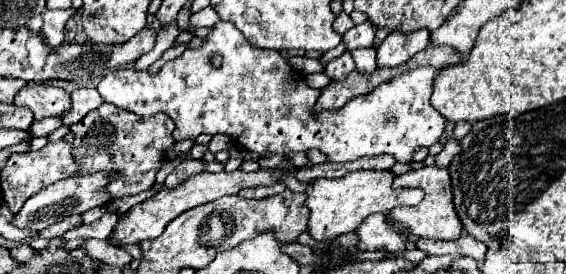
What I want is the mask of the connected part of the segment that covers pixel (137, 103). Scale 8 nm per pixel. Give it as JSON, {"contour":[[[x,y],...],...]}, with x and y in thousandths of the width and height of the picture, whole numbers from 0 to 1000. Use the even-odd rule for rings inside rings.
{"contour":[[[387,80],[376,95],[376,117],[362,139],[355,175],[330,175],[316,212],[288,234],[277,270],[263,270],[263,255],[242,248],[207,248],[193,263],[171,314],[175,343],[186,372],[196,372],[217,401],[239,409],[246,423],[267,423],[277,409],[292,409],[306,445],[306,504],[330,511],[348,504],[352,489],[401,489],[415,526],[436,540],[440,555],[468,562],[511,562],[511,555],[539,555],[546,540],[567,547],[585,591],[613,591],[634,569],[663,569],[663,562],[691,562],[701,591],[726,591],[726,562],[733,540],[758,540],[769,526],[786,467],[786,431],[761,387],[761,314],[769,263],[761,248],[733,248],[723,270],[708,270],[691,299],[677,299],[666,328],[631,350],[617,365],[599,401],[574,401],[567,416],[553,416],[553,387],[560,372],[564,328],[553,328],[539,307],[539,292],[518,263],[507,234],[504,204],[486,182],[461,182],[454,168],[440,168],[433,131],[405,80]],[[376,204],[390,212],[390,241],[376,241]]]}

